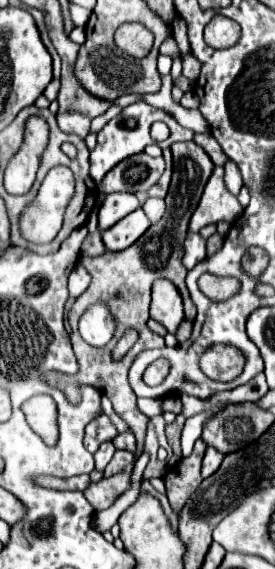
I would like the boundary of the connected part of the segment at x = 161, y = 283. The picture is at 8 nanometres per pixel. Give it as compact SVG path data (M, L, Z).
M156 280L152 286L152 304L150 304L150 318L158 320L168 328L168 332L176 332L184 320L182 302L178 288L170 280Z

